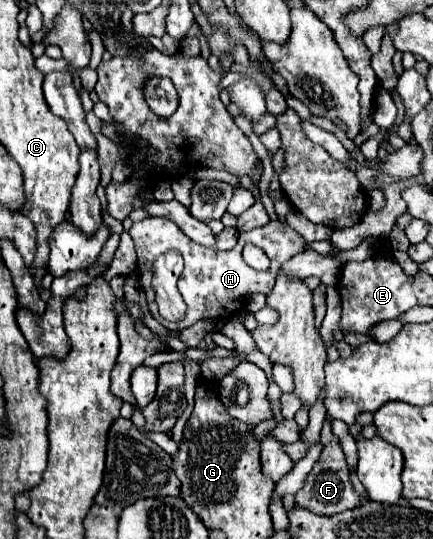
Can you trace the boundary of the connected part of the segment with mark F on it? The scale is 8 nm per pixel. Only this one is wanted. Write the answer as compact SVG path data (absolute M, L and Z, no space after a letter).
M330 442L324 446L318 462L314 464L312 472L308 474L308 480L306 480L306 486L296 494L296 504L314 512L314 514L338 514L338 512L344 512L344 510L352 510L360 504L360 496L354 492L354 486L350 482L350 472L348 472L348 466L346 466L346 460L344 460L344 452L340 448L338 442Z

